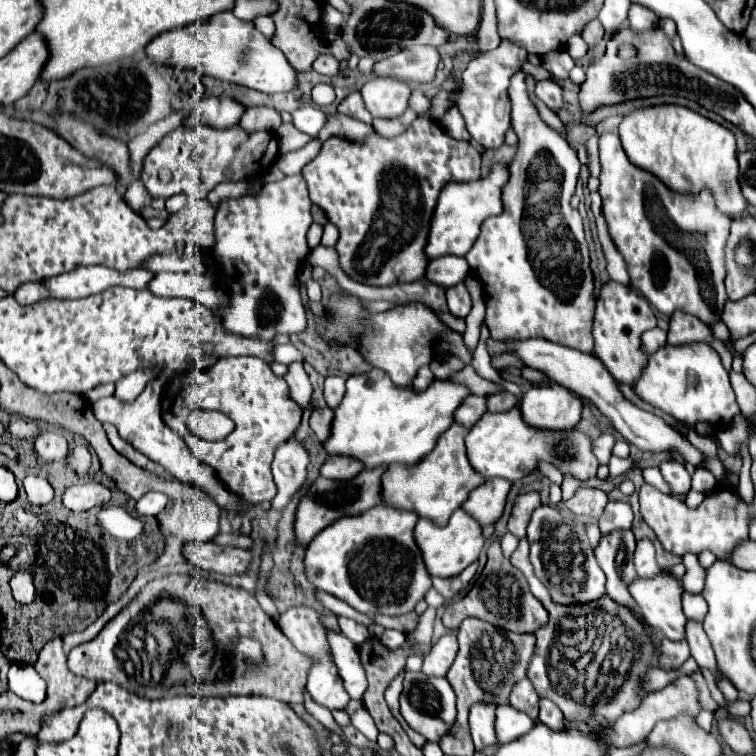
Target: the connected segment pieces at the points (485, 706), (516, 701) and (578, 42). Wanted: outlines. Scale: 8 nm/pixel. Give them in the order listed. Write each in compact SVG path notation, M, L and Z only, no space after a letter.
M476 702L470 708L470 732L476 750L482 750L490 744L496 744L496 734L494 734L494 710L496 706L488 702Z
M528 678L516 682L510 692L510 704L518 710L524 710L532 720L538 720L538 694L532 682L528 682Z
M578 34L570 38L570 56L574 60L580 60L586 54L586 50L588 50L588 46L586 46L586 42Z

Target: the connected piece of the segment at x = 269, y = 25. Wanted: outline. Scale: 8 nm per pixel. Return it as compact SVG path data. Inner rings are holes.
M260 16L260 18L254 18L254 26L266 36L266 38L272 38L272 32L274 32L274 22L268 18L268 16Z

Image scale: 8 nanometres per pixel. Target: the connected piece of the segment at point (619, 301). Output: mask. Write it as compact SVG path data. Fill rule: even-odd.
M606 282L600 288L596 300L596 316L594 316L594 354L604 362L608 372L628 386L642 374L642 368L648 362L648 356L640 350L642 332L656 326L656 316L648 300L634 290L632 286L624 286L618 282Z

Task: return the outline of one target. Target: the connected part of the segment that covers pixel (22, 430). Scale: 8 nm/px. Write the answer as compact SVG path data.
M12 416L10 418L8 432L14 434L14 436L18 436L18 438L30 438L30 436L36 436L38 434L38 424L34 420Z

